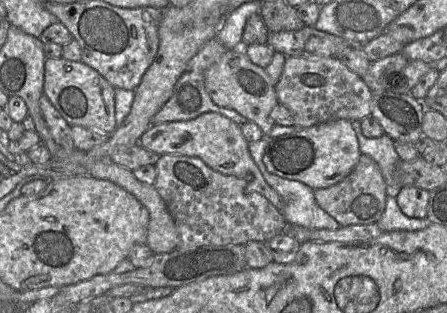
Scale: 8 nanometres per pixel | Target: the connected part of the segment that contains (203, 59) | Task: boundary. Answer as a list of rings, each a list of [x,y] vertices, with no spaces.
[[[217,38],[209,40],[188,62],[184,72],[174,86],[171,97],[152,118],[152,124],[192,120],[201,114],[209,112],[221,114],[240,126],[248,122],[238,112],[216,105],[205,88],[206,71],[226,52],[226,47]]]

